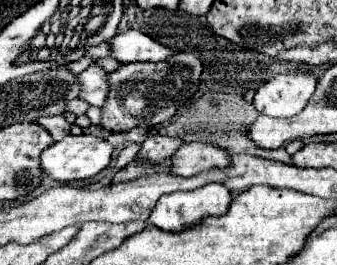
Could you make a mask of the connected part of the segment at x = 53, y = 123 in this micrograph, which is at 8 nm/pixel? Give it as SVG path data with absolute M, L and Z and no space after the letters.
M52 115L52 117L36 117L32 119L34 123L42 125L44 129L52 131L52 137L54 141L60 141L64 139L66 135L70 135L70 123L64 119L64 115Z

